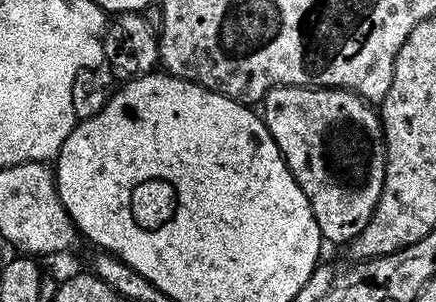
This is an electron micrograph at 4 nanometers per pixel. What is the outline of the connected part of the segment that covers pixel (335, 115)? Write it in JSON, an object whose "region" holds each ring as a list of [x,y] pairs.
{"region":[[[275,87],[264,100],[266,127],[306,191],[327,244],[350,243],[372,227],[358,217],[360,211],[354,211],[358,199],[342,195],[336,183],[326,177],[326,173],[344,171],[382,171],[382,147],[386,143],[383,122],[379,112],[369,106],[373,107],[355,92],[316,87]]]}

